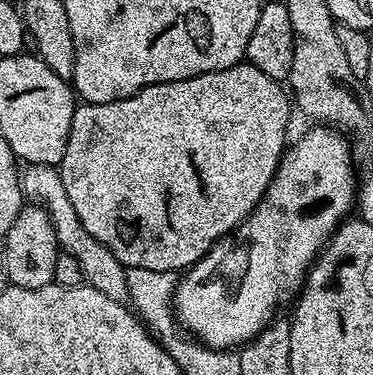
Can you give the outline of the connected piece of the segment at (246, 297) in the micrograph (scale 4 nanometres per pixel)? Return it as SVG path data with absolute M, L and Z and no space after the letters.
M314 125L311 128L311 131L304 132L282 152L282 160L268 185L266 196L238 226L238 240L227 251L221 251L221 246L214 246L178 280L178 288L174 290L174 317L183 331L206 347L238 349L269 326L279 314L278 306L286 302L289 304L292 297L301 292L306 275L318 254L355 206L356 171L354 175L350 168L350 151L346 148L345 139L347 136L341 130L325 125Z

